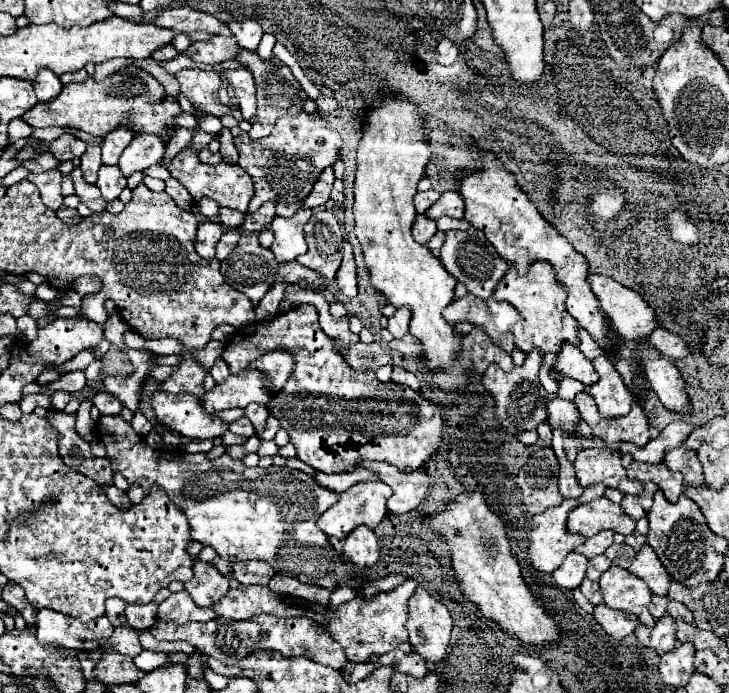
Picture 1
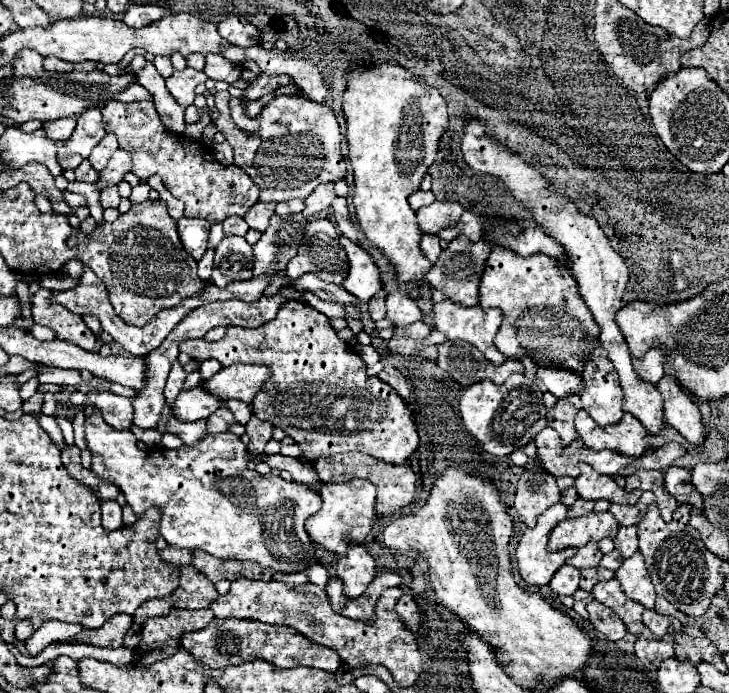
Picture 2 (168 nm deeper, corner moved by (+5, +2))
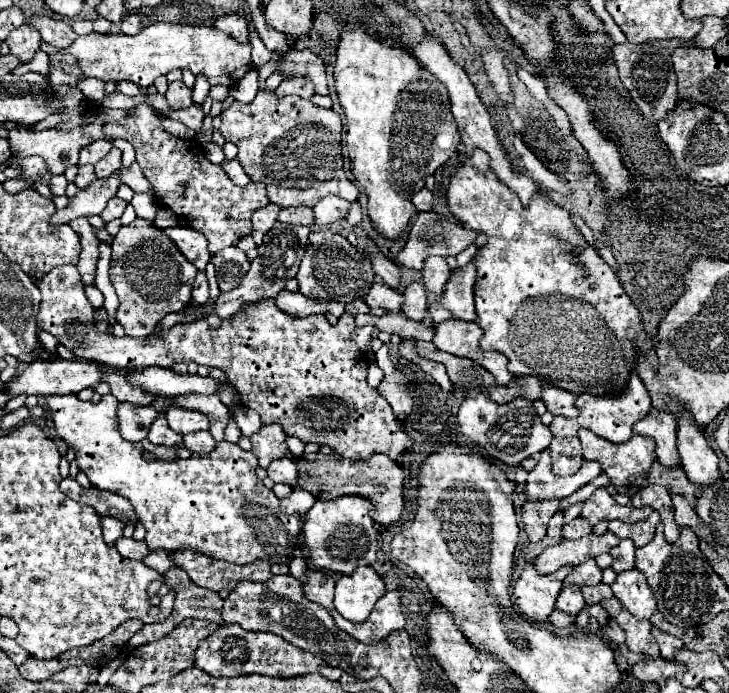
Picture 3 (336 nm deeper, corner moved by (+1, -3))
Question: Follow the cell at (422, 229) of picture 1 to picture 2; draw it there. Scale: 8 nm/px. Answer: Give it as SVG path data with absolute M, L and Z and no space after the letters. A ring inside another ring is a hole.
M422 233L422 239L420 239L420 251L434 263L436 257L440 255L440 239L434 237L434 235L424 235Z

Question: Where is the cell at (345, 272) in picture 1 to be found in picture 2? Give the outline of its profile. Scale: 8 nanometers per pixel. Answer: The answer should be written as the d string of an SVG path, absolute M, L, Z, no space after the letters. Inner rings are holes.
M344 235L340 237L340 243L346 249L346 255L348 255L348 261L350 261L348 275L344 277L342 287L364 303L370 301L372 297L380 297L382 285L380 285L378 267L374 265L372 257L360 245L356 245L354 241L350 241Z

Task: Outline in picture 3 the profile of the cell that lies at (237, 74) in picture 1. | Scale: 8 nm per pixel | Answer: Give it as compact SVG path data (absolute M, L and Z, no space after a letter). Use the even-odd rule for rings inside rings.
M294 76L294 78L286 78L276 94L282 98L282 96L288 96L288 94L294 94L294 96L300 96L300 98L312 98L314 96L314 84L304 78L304 76Z

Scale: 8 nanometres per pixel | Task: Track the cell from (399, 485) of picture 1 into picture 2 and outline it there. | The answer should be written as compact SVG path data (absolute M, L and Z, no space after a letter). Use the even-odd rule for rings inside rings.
M344 453L344 455L316 459L314 467L316 467L322 483L344 483L344 481L354 479L354 477L362 477L362 479L372 481L378 487L376 515L392 515L400 507L408 505L416 495L416 473L412 471L412 467L408 463L392 465L392 463L378 461L370 455L364 455L364 453Z

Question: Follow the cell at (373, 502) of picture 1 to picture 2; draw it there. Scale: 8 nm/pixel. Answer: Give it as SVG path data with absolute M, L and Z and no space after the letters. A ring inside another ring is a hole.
M350 479L346 483L328 483L320 489L322 507L316 515L306 519L306 531L310 539L332 553L344 555L350 541L362 543L372 529L376 511L376 485L368 483L368 479Z

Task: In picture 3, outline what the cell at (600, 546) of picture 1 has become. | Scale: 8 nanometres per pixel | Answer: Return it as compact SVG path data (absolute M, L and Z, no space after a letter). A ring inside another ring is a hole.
M586 560L584 564L576 566L572 574L566 576L564 586L576 584L576 586L594 586L602 582L602 570L596 566L594 560Z

